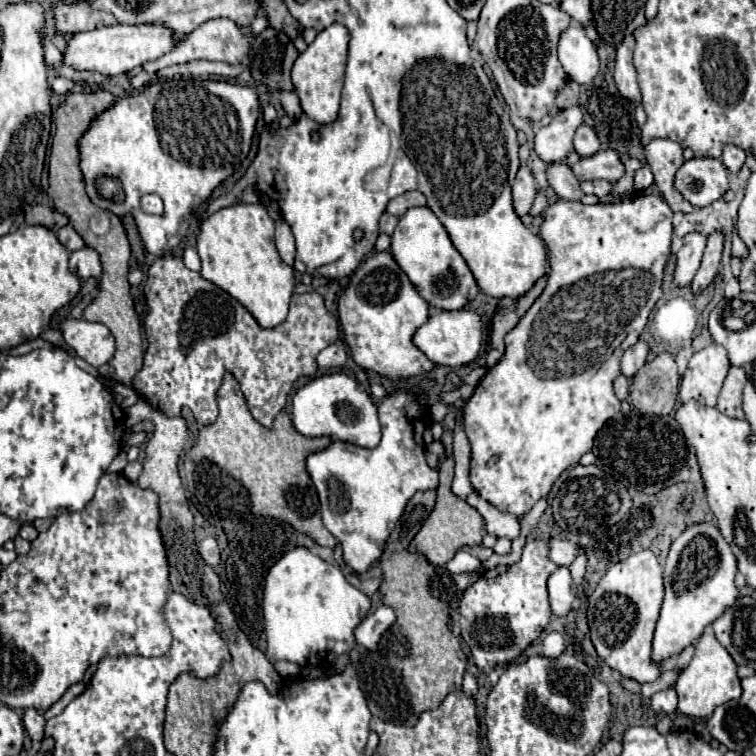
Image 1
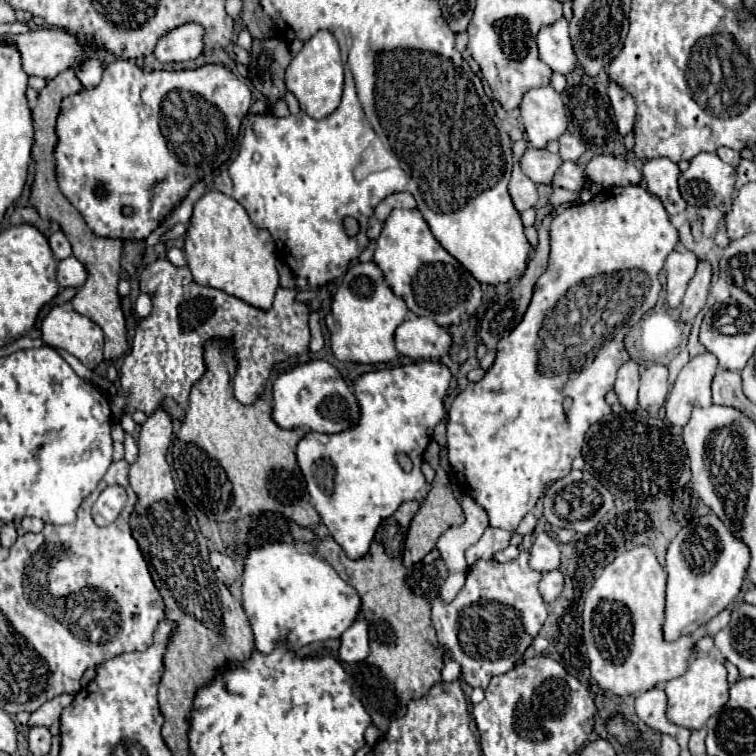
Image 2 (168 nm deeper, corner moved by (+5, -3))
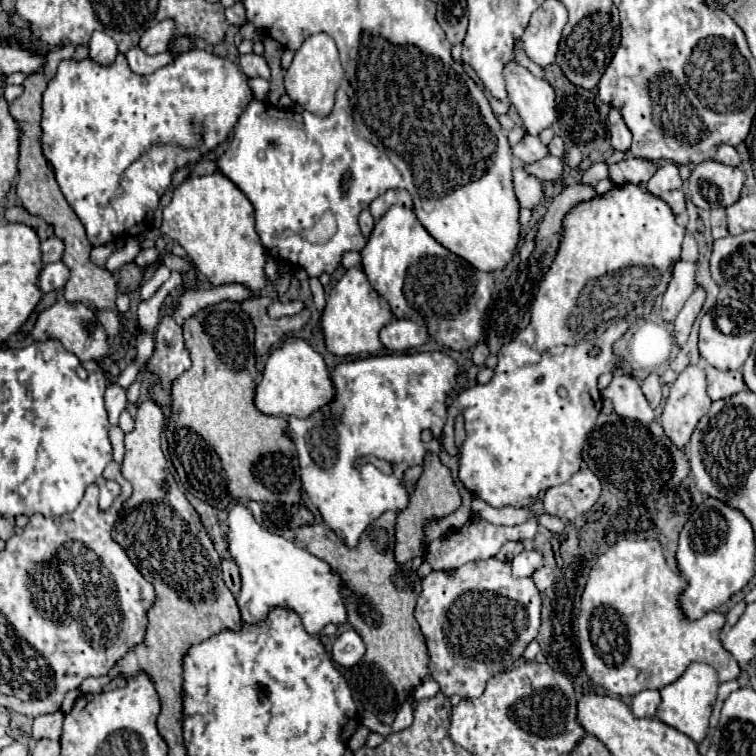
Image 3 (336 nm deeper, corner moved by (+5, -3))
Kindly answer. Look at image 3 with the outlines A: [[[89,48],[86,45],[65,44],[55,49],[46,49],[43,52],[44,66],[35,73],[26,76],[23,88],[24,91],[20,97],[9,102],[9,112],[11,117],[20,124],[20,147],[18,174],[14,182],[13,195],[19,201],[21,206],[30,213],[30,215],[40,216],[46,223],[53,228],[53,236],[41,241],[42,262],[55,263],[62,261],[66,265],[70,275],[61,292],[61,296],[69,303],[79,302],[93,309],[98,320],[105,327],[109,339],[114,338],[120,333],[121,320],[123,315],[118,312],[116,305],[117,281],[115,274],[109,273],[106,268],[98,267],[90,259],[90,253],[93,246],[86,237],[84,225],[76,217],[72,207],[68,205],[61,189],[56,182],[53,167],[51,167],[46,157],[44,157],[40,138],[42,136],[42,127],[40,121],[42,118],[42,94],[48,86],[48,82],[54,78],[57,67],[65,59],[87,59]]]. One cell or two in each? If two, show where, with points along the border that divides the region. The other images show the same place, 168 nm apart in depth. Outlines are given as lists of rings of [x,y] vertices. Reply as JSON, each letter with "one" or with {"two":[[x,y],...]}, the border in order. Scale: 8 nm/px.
{"A":{"two":[[53,236],[57,236],[63,242],[61,260]]}}

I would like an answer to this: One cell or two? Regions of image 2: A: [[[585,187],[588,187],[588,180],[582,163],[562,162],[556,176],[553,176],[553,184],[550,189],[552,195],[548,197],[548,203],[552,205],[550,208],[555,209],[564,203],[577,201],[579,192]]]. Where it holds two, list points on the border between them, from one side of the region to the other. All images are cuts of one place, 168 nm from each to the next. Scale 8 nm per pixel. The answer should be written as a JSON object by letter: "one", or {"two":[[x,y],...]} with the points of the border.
{"A":{"two":[[552,186],[561,186],[578,192]]}}

